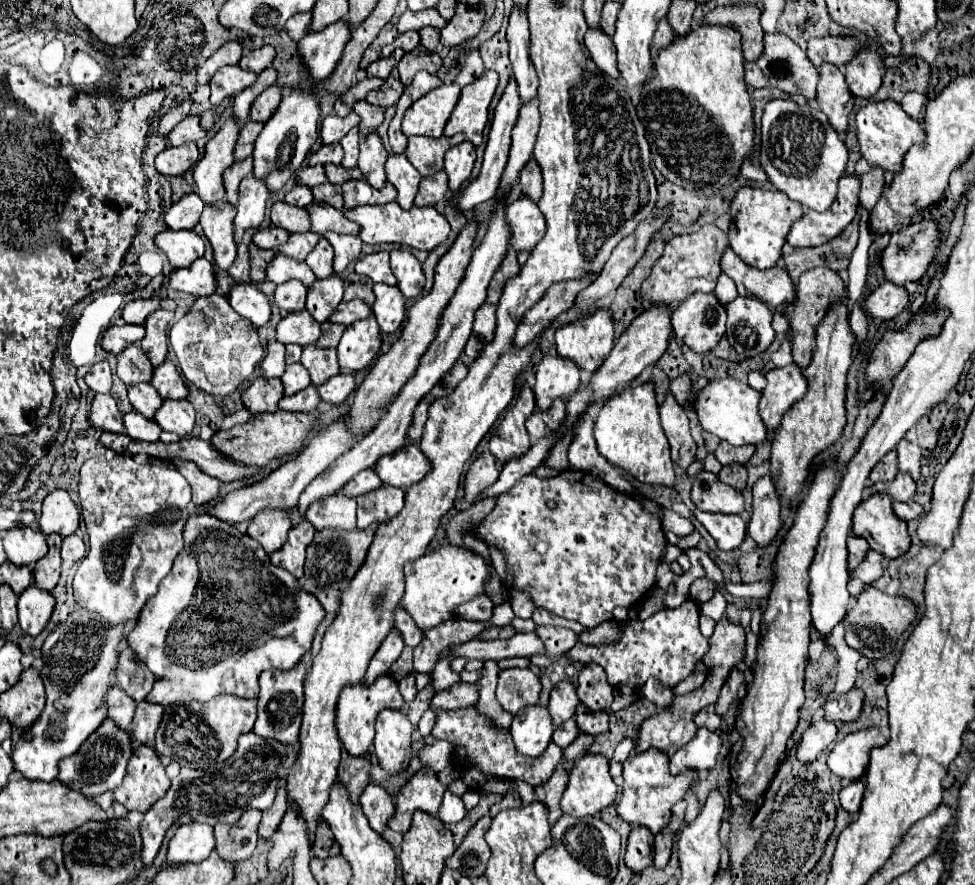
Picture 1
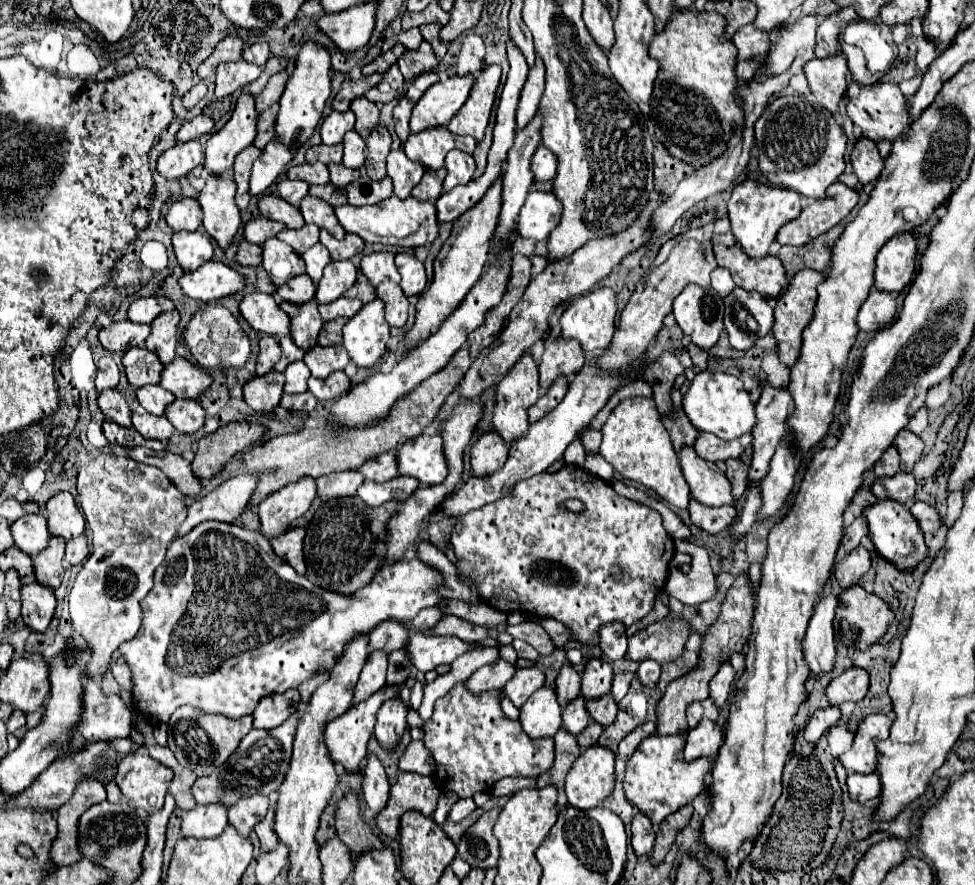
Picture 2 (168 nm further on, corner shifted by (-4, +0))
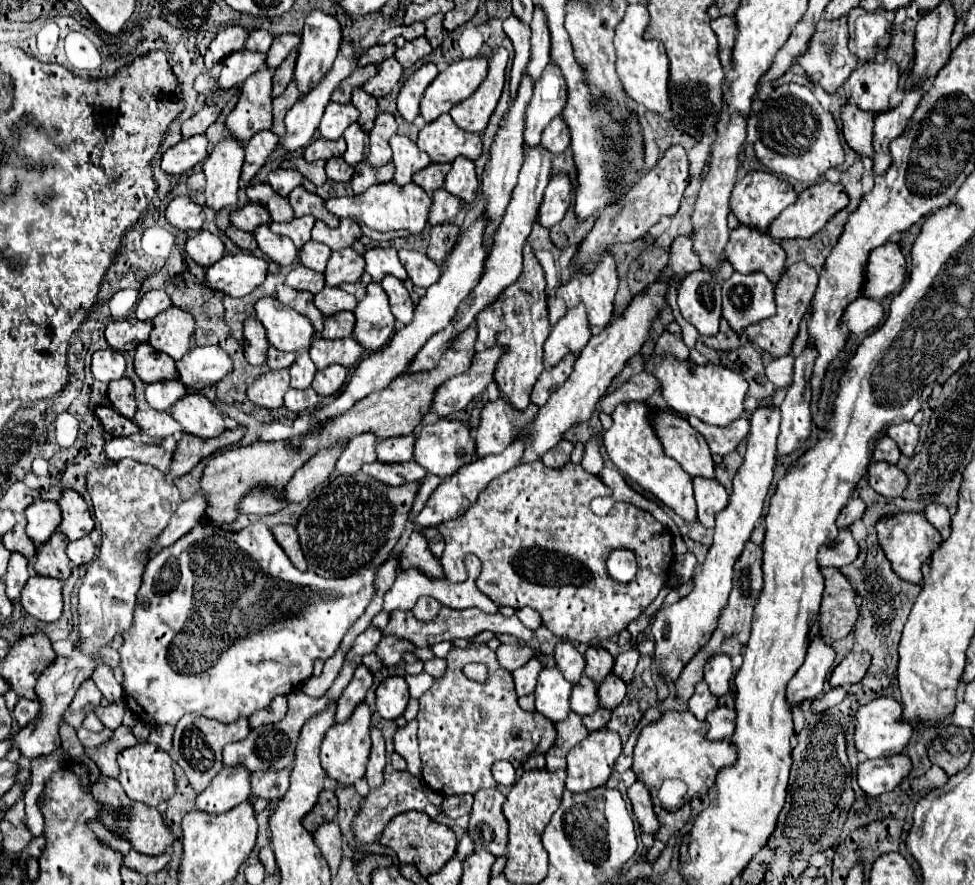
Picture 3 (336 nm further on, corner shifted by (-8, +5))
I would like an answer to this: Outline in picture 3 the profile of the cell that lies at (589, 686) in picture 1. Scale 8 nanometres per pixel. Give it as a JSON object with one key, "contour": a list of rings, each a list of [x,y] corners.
{"contour":[[[590,647],[586,653],[584,653],[584,659],[586,659],[586,669],[584,673],[594,681],[594,683],[602,683],[614,669],[614,657],[602,649],[602,647]]]}

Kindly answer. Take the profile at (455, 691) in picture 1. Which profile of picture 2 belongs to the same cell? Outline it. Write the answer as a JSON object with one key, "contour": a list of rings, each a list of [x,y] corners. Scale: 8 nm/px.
{"contour":[[[498,658],[494,664],[486,664],[480,670],[476,670],[468,682],[466,688],[470,692],[486,692],[486,690],[502,690],[506,680],[516,674],[516,664],[506,662],[504,658]]]}

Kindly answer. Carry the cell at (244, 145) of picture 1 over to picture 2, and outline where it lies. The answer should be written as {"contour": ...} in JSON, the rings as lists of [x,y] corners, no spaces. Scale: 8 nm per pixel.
{"contour":[[[272,104],[268,110],[264,110],[258,116],[258,136],[254,140],[256,148],[264,148],[272,138],[274,138],[274,124],[276,124],[276,116],[278,116],[278,104]]]}

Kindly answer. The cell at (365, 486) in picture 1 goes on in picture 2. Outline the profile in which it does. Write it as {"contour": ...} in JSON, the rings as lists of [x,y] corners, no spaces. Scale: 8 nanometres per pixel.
{"contour":[[[384,452],[368,462],[364,462],[360,468],[362,476],[366,480],[374,480],[374,482],[386,482],[398,476],[398,468],[396,468],[396,452]]]}

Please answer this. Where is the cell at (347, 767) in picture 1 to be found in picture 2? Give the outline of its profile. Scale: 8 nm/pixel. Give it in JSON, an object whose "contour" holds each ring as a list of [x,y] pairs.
{"contour":[[[354,792],[346,794],[338,802],[336,832],[338,832],[338,838],[348,846],[352,862],[356,860],[356,856],[362,856],[364,852],[382,848],[382,842],[374,836],[374,832],[364,824],[360,816],[360,804]]]}

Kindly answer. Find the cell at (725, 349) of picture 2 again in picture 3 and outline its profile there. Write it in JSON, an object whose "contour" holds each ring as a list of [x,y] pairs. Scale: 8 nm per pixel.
{"contour":[[[722,319],[722,323],[720,323],[720,331],[718,331],[718,335],[704,337],[702,341],[704,341],[708,347],[718,349],[718,351],[732,351],[732,349],[740,347],[740,339],[738,339],[738,335],[728,327],[728,323],[724,323],[724,319]]]}

